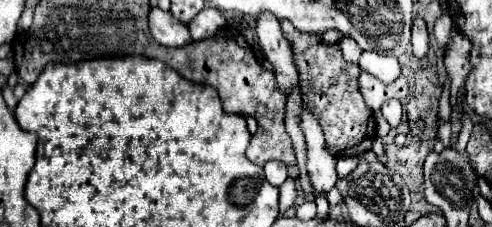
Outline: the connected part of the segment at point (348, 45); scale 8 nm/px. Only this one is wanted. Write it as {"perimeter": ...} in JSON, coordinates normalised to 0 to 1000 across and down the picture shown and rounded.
{"perimeter":[[[699,163],[699,172],[691,181],[691,207],[695,207],[699,260],[703,260],[707,278],[728,278],[728,260],[732,260],[732,242],[736,242],[736,216],[728,207],[728,189],[724,189],[720,172]]]}

